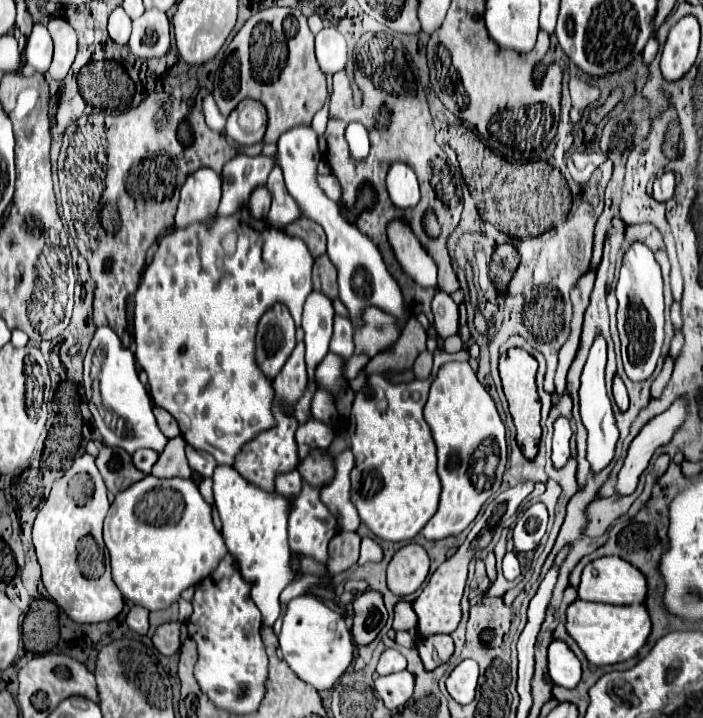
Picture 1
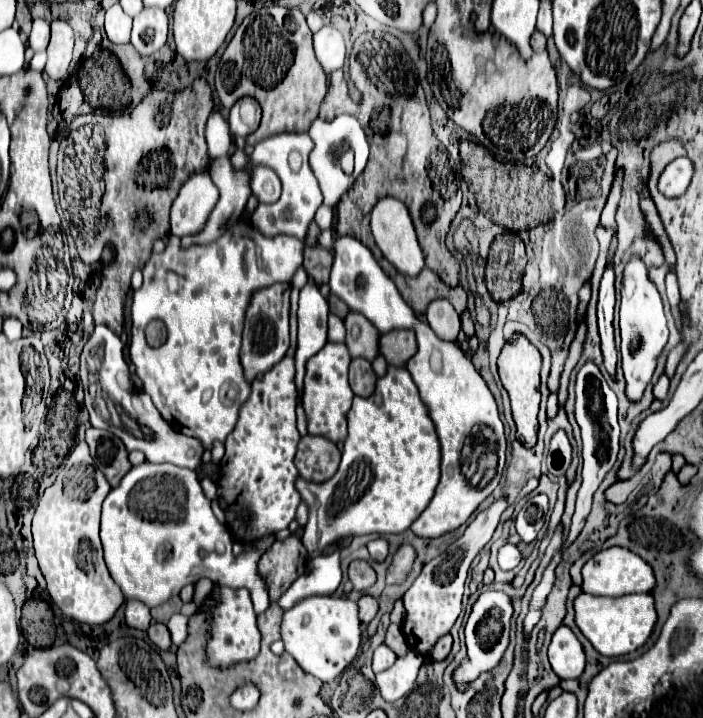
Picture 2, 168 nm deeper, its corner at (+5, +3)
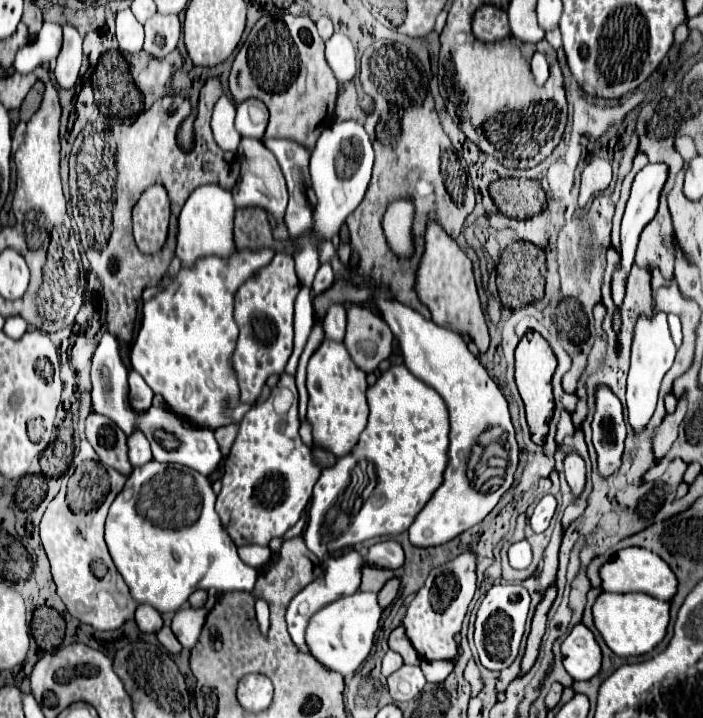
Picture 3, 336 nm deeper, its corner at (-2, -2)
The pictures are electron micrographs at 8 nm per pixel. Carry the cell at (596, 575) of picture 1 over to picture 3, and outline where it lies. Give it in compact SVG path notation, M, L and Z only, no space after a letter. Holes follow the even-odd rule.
M627 547L616 553L613 559L609 559L601 567L601 579L603 579L603 591L613 591L613 593L647 593L651 597L671 601L671 597L677 593L677 577L671 571L667 563L653 551L641 549L641 547Z

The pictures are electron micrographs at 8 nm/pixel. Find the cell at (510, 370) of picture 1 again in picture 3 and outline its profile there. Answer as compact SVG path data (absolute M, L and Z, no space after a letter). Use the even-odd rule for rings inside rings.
M527 331L525 337L519 341L517 351L515 351L515 381L519 387L519 393L525 401L525 411L527 411L527 423L533 435L533 441L537 445L545 443L547 431L549 431L549 421L553 417L553 387L551 387L551 377L557 367L557 357L549 343L537 333L537 331Z

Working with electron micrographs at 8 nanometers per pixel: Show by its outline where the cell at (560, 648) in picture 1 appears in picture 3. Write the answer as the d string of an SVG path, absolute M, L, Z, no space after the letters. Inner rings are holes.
M575 625L561 645L563 665L575 681L587 681L601 669L601 647L595 635L583 625Z

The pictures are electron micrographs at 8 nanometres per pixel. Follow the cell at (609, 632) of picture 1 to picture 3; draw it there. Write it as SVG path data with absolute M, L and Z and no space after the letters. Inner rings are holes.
M601 593L593 605L595 627L603 635L609 649L621 657L643 655L655 649L669 625L669 603L647 593Z

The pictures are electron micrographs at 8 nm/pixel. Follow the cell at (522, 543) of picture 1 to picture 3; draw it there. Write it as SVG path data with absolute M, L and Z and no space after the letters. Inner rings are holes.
M545 495L537 503L537 507L535 507L535 511L533 511L531 519L529 519L535 533L541 533L541 531L545 531L549 527L549 521L551 521L551 517L555 513L555 507L557 507L557 501L555 501L553 495Z

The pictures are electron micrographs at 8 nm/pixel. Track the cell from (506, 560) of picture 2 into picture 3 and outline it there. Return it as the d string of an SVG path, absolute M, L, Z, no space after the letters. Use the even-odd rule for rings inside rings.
M527 539L517 541L509 547L509 563L515 569L527 569L531 563L531 545L527 543Z

